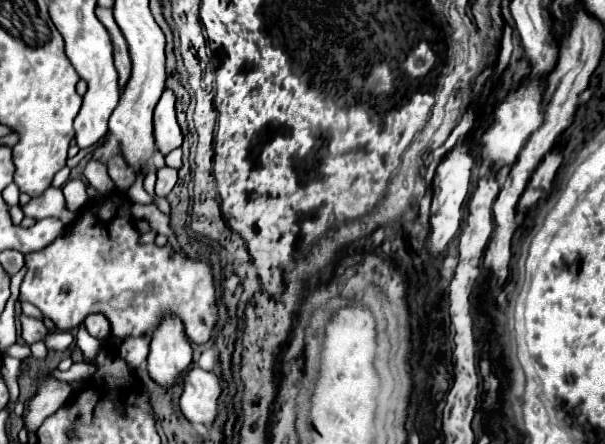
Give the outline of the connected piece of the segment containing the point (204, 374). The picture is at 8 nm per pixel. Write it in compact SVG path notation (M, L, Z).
M193 368L185 376L185 388L181 394L181 412L193 424L213 426L219 416L221 382L213 372Z

